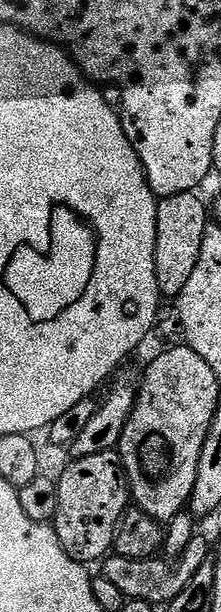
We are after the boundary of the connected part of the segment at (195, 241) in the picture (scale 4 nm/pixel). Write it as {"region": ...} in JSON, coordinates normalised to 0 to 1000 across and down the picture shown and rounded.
{"region":[[[851,312],[733,324],[710,335],[710,458],[733,484],[814,482],[846,466],[873,435],[910,417],[910,395],[928,386],[928,332],[905,317]]]}

